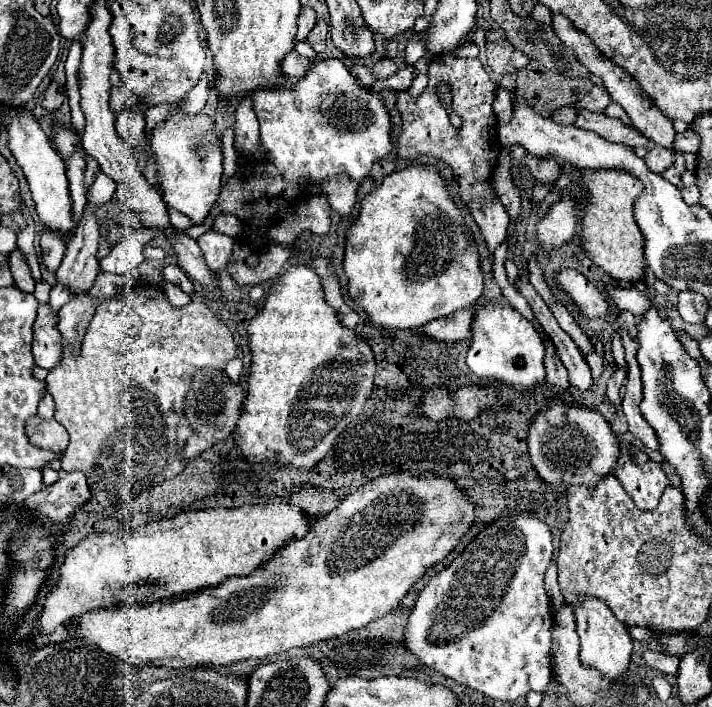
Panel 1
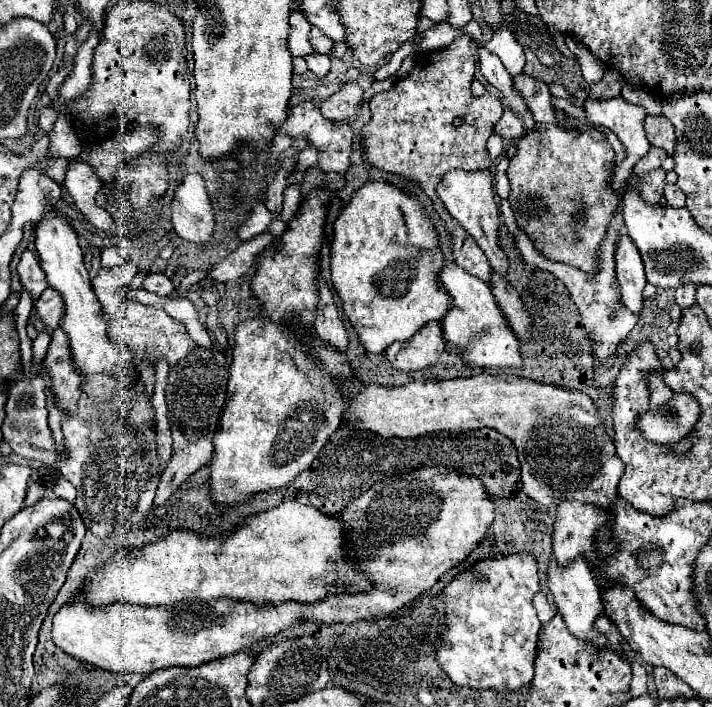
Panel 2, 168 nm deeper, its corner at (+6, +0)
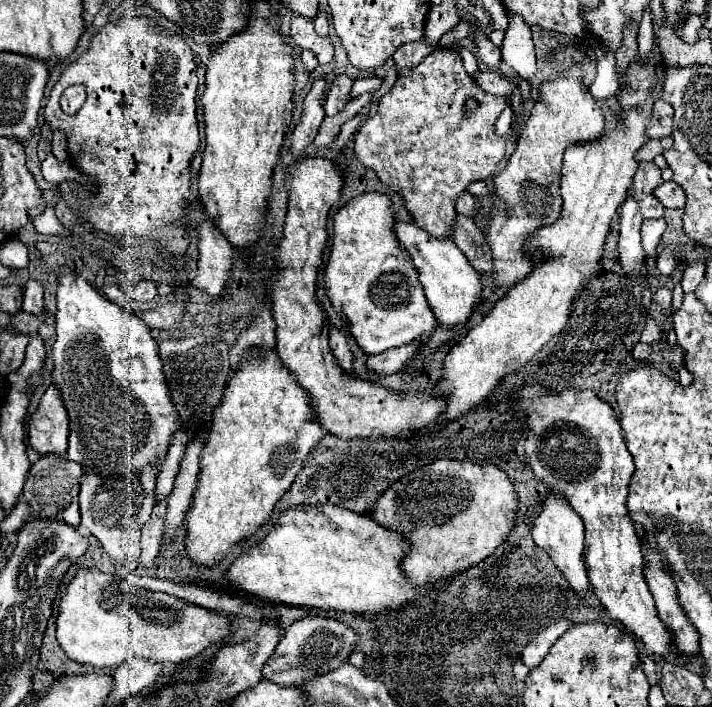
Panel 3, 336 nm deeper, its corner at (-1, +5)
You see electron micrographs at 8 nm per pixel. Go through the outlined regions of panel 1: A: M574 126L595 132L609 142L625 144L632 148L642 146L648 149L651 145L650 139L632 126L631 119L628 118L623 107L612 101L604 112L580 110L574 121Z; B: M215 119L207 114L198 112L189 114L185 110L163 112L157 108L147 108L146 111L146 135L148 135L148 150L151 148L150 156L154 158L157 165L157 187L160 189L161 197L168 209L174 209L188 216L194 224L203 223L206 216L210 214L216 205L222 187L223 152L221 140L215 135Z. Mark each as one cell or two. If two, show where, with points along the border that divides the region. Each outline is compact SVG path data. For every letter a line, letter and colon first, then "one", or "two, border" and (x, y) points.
A: two, border (603, 112), (617, 117), (631, 125)
B: two, border (170, 114), (150, 132), (150, 135)

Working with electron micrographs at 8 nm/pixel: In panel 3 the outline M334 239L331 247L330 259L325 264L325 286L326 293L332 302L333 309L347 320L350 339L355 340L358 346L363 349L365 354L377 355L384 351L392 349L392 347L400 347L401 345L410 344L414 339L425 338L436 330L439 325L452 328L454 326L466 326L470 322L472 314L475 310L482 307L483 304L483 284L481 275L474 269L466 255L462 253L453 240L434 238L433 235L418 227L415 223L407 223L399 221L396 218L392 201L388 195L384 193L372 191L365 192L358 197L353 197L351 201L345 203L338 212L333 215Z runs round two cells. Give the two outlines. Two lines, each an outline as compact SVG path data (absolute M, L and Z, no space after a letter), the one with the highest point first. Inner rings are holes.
M376 191L365 192L345 203L333 217L334 239L330 259L325 264L324 280L333 309L347 320L350 339L355 340L369 356L410 344L414 339L425 338L434 332L440 324L428 304L414 261L396 236L399 219L390 197Z
M400 220L396 222L395 233L414 261L419 281L438 323L449 328L468 325L475 310L482 307L483 284L480 273L474 269L466 255L453 240L434 238L415 223Z

